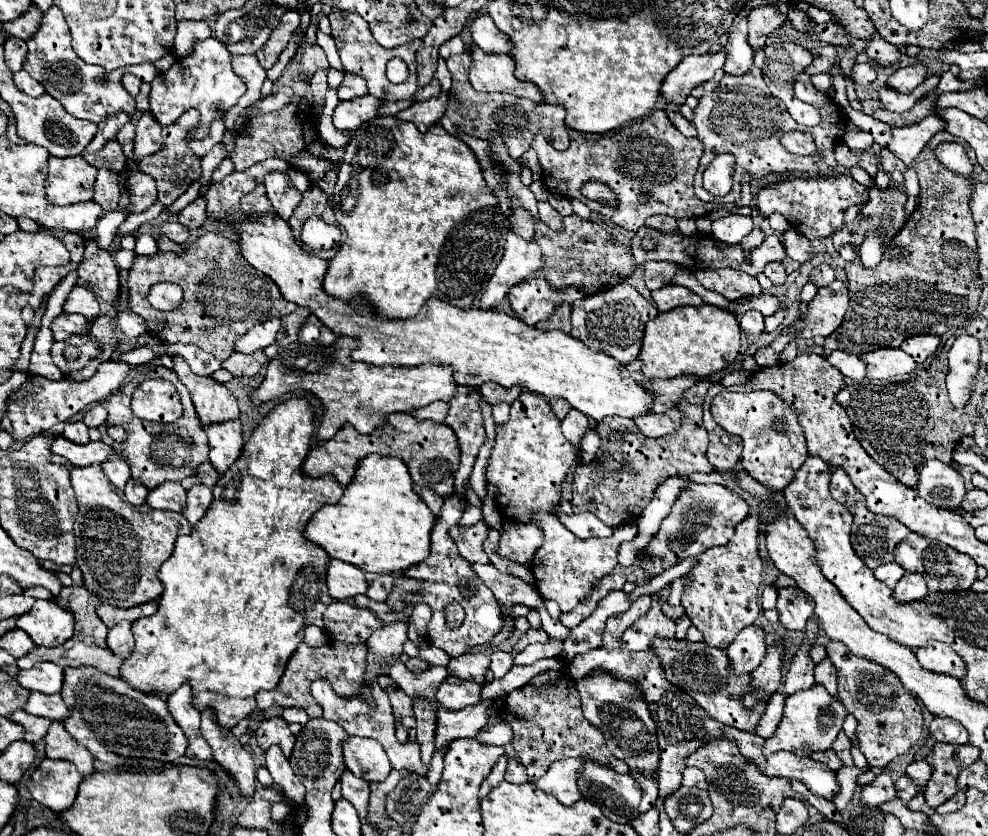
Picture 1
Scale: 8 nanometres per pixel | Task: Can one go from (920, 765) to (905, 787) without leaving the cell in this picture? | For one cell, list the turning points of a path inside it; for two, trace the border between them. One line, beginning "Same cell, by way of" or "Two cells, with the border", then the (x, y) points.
Two cells, with the border (908, 772), (908, 776), (911, 780), (914, 781), (914, 784), (918, 784), (923, 788)

